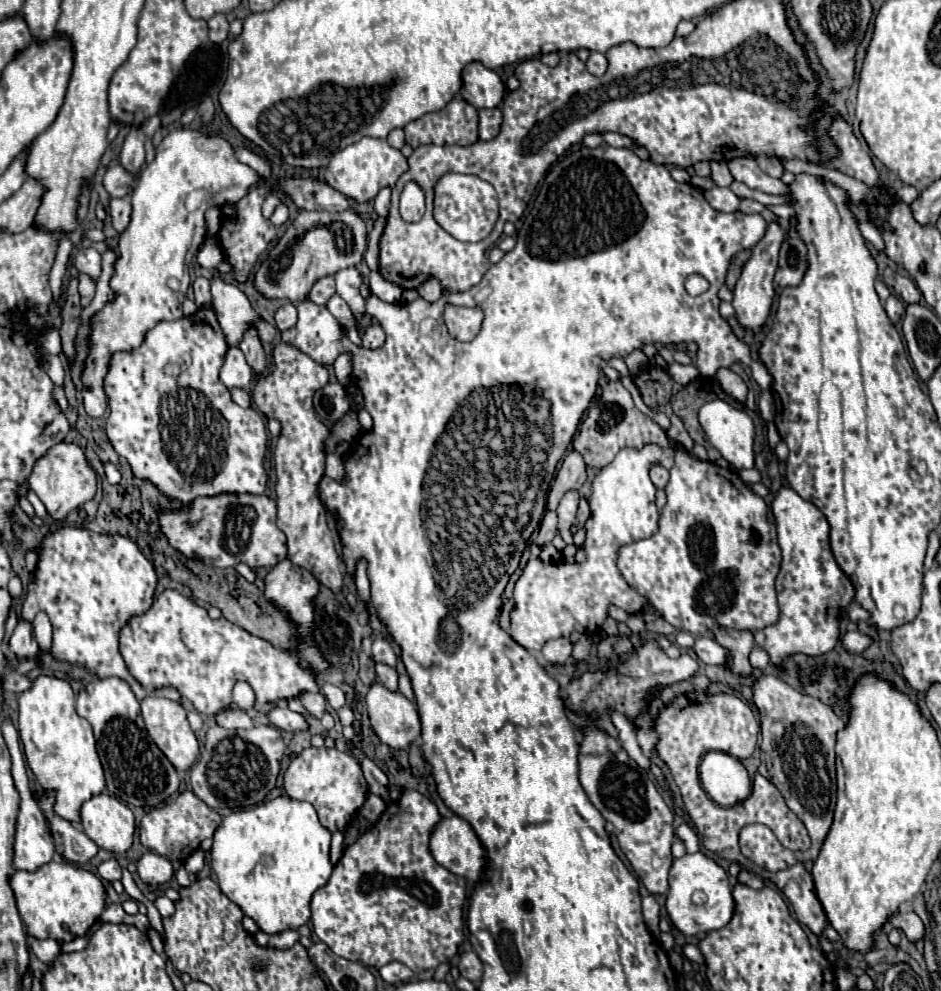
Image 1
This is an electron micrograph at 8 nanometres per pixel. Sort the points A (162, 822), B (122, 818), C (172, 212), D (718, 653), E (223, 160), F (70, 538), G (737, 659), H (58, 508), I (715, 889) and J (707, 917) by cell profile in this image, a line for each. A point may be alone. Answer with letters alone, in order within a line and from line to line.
A
B
C E
D
F
G
H
I J

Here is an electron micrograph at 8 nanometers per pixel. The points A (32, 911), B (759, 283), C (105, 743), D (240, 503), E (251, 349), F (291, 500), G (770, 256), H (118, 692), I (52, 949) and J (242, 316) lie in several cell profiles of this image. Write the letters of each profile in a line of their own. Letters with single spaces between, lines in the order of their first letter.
A
B G
C H
D
E
F
I
J

